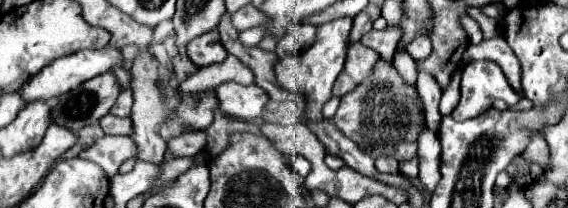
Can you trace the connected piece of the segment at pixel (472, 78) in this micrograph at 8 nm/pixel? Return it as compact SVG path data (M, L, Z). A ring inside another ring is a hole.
M471 61L461 73L461 101L451 115L455 121L477 117L491 109L497 99L515 105L519 95L493 61Z

